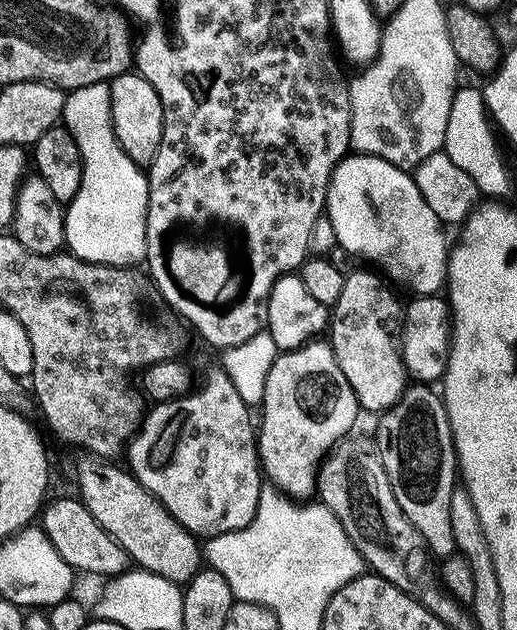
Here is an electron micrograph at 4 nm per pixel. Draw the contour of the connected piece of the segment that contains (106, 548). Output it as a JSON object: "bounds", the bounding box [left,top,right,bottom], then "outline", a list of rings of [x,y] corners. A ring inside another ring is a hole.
{"bounds":[42,497,129,579],"outline":[[[64,497],[53,505],[51,502],[43,510],[42,528],[50,543],[54,543],[54,551],[58,551],[58,555],[62,555],[62,559],[66,559],[66,563],[70,563],[70,567],[80,575],[89,573],[92,577],[115,579],[129,572],[127,551],[110,534],[102,531],[98,519],[90,515],[83,501],[72,497]]]}

